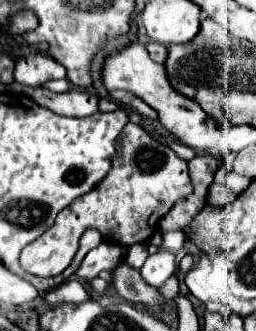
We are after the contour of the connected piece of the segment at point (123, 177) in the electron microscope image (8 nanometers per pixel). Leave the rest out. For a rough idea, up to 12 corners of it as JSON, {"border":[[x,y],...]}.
{"border":[[125,125],[109,175],[21,251],[63,273],[87,229],[149,241],[193,185],[187,161]]}

